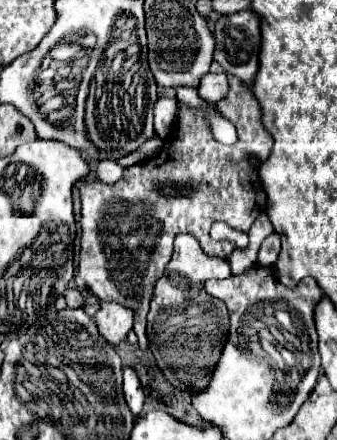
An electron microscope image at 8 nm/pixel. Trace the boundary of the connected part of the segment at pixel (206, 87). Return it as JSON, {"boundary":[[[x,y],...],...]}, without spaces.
{"boundary":[[[208,73],[208,75],[202,77],[202,81],[200,81],[198,95],[200,95],[202,99],[210,101],[210,103],[222,101],[222,99],[228,95],[228,75],[226,75],[226,73],[220,73],[220,75]]]}

